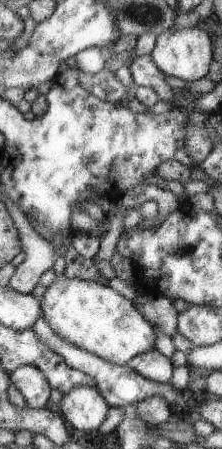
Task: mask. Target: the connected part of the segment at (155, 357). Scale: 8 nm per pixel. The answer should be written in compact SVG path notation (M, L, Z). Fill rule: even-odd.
M154 348L132 357L127 363L128 369L135 371L138 375L155 381L156 383L168 383L172 379L174 368L168 356L163 354L161 348Z

